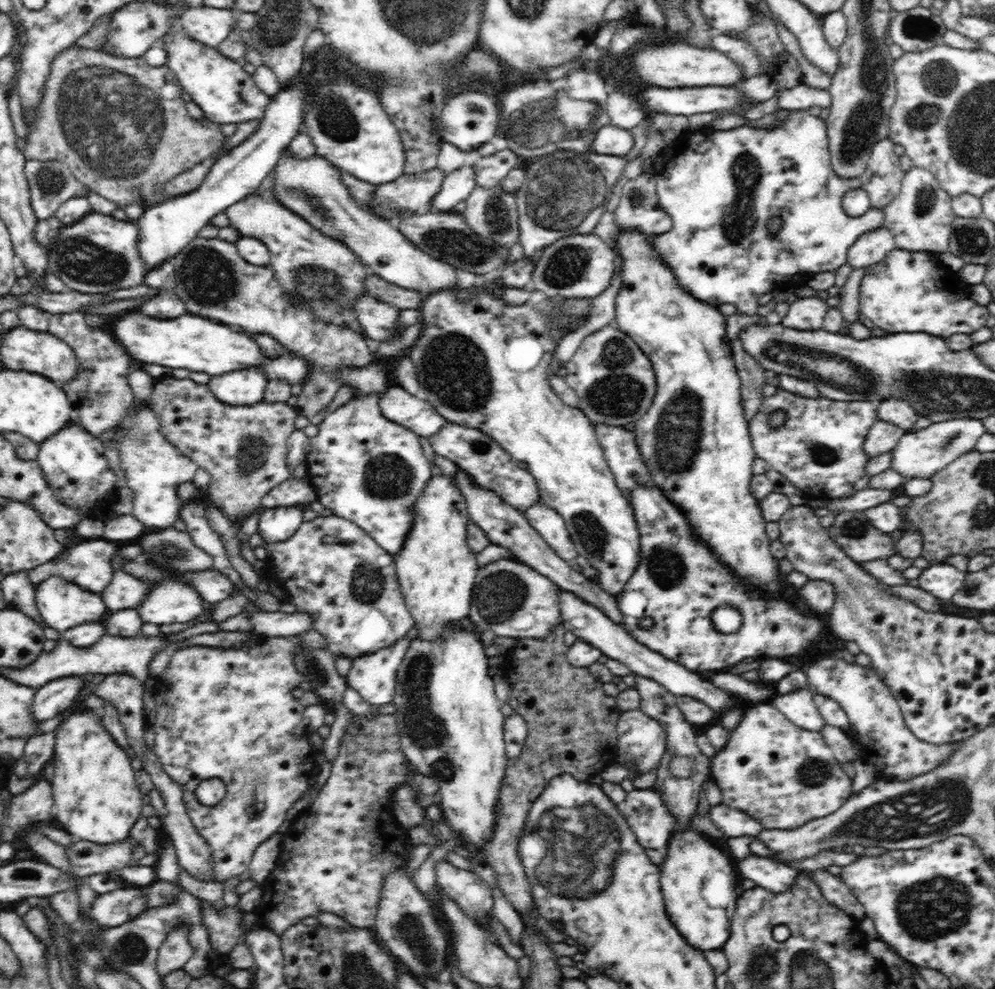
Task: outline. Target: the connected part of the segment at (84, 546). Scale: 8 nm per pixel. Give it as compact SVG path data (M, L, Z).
M102 538L79 542L76 546L72 546L72 548L65 548L60 558L57 556L52 561L26 570L28 571L28 579L30 579L32 584L36 585L38 582L48 580L50 576L59 576L72 584L77 584L84 590L101 593L110 584L110 580L112 580L114 574L112 558L120 547L121 545L103 540Z

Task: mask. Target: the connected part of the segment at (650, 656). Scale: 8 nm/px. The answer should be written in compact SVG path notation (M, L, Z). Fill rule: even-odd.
M559 590L559 609L562 613L562 626L572 632L577 640L583 640L597 649L603 654L624 663L631 672L656 681L657 684L665 686L676 696L692 696L702 700L704 704L708 704L714 712L726 712L732 706L738 706L738 702L724 690L718 690L714 684L700 680L698 674L686 670L684 666L666 660L660 652L652 652L647 646L640 644L632 635L626 631L626 628L620 624L614 623L599 607L592 606L589 602L577 597L573 592L567 590Z

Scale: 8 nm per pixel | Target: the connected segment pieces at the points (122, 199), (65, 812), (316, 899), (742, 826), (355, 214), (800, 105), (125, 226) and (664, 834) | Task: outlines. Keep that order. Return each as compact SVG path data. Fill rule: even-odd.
M72 45L67 50L58 52L55 60L51 63L50 75L48 76L47 84L44 86L42 102L40 102L38 110L34 110L32 122L30 124L26 123L28 136L25 140L26 146L22 150L22 155L25 156L28 162L55 160L56 162L67 163L71 167L71 173L83 183L86 189L94 194L99 194L102 198L110 200L110 202L115 202L117 208L124 209L124 206L128 206L128 204L137 204L144 210L160 204L167 199L166 197L162 197L162 195L158 195L160 194L158 188L162 184L166 184L168 180L176 178L176 175L186 172L188 168L192 168L200 160L204 160L204 158L208 158L212 154L218 154L223 148L223 143L227 140L227 137L220 131L219 124L205 117L194 119L188 115L186 102L184 102L184 94L178 84L177 78L167 65L153 68L147 64L143 56L138 58L120 58L105 51L80 48Z
M82 703L79 705L75 711L72 711L69 716L67 716L61 725L56 727L56 746L54 746L54 757L51 763L54 766L54 774L52 774L52 798L54 801L54 815L53 818L58 818L60 822L60 828L65 832L70 834L75 840L87 840L88 842L95 842L96 844L116 844L116 842L122 842L126 838L130 837L130 830L132 826L136 824L136 820L140 818L142 814L142 793L140 792L138 783L136 782L135 771L132 769L132 755L129 750L122 749L118 744L112 739L104 729L102 725L101 718L93 713L93 710L87 708L87 706Z
M381 714L372 715L371 717L360 717L360 715L352 715L349 720L346 732L341 738L339 753L337 759L333 762L333 768L327 782L321 787L314 802L306 807L295 819L291 828L284 831L281 840L281 848L279 858L273 871L269 874L269 877L261 883L263 890L263 898L261 904L258 906L256 912L259 915L259 919L253 924L254 928L266 928L275 932L279 937L284 934L284 930L288 930L288 926L294 926L294 924L300 924L300 920L306 918L306 916L318 916L320 912L330 912L341 916L349 922L350 925L358 928L375 928L376 910L378 910L378 902L380 900L380 888L382 888L382 880L384 876L397 867L402 867L407 864L411 858L413 844L407 836L407 830L398 825L398 821L394 819L394 813L392 813L391 798L395 791L395 786L402 786L408 783L406 774L408 774L409 761L407 760L404 751L400 748L400 731L398 725L396 725L396 717L394 714Z
M719 808L709 811L708 817L726 838L734 836L758 836L763 826L755 818L735 808Z
M288 148L272 168L275 170L275 181L269 190L280 204L300 215L324 235L343 242L356 254L356 258L368 266L370 272L388 283L425 295L436 290L459 288L458 276L451 264L442 263L440 259L422 252L392 221L380 218L375 212L367 210L366 205L357 202L344 186L339 166L318 154L309 159L295 159L292 153Z
M807 84L800 85L782 90L778 95L777 104L782 110L804 110L811 106L820 106L828 108L831 102L831 94L828 90L818 90Z
M91 211L84 218L64 226L60 230L60 234L47 244L48 272L58 276L67 290L88 294L108 293L111 290L118 289L126 290L142 285L146 270L138 254L138 241L137 223L119 221L108 215Z
M633 788L617 807L645 849L664 851L675 825L675 815L656 790Z

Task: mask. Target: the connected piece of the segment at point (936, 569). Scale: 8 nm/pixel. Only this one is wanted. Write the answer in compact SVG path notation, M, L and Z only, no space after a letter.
M937 563L921 570L919 587L946 602L960 590L967 573L947 563Z

